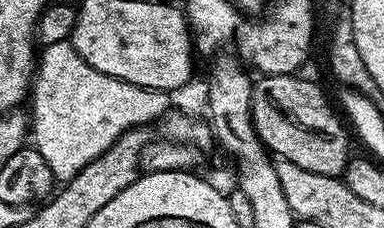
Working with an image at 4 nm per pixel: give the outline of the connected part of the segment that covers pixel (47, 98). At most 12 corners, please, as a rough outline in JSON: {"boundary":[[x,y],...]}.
{"boundary":[[72,40],[40,50],[31,145],[71,180],[170,94],[95,71]]}

